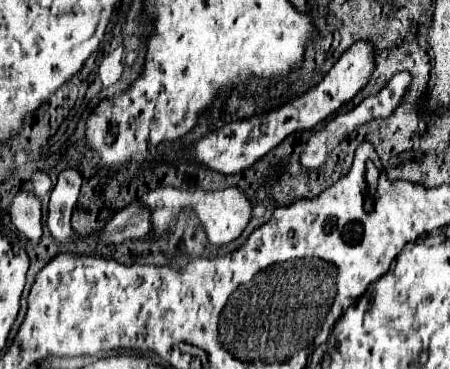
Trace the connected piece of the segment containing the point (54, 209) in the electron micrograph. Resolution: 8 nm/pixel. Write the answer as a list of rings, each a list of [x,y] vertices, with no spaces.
[[[67,168],[59,174],[59,178],[53,186],[51,200],[49,200],[47,228],[49,228],[51,236],[55,238],[55,242],[59,242],[59,244],[71,244],[71,240],[75,238],[69,218],[71,218],[75,202],[77,202],[77,190],[81,190],[81,182],[83,182],[81,172],[75,168]]]

